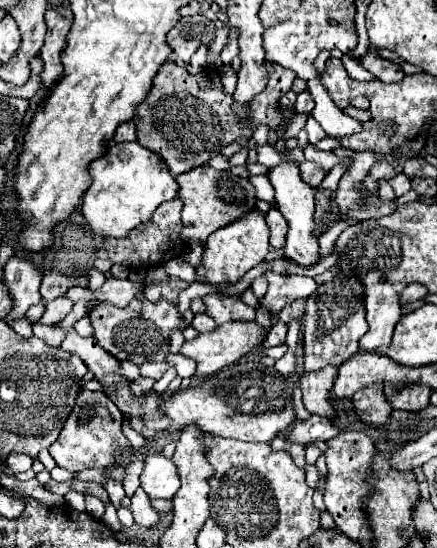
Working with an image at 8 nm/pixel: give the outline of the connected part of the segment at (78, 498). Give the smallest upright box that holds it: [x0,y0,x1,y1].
[64,491,86,512]

